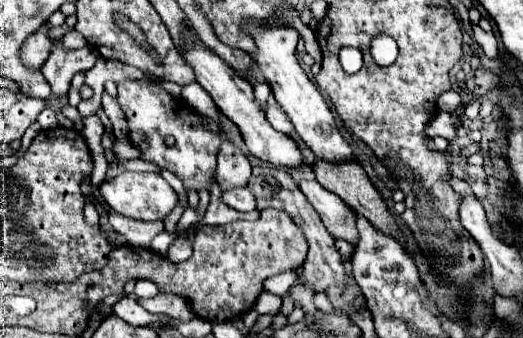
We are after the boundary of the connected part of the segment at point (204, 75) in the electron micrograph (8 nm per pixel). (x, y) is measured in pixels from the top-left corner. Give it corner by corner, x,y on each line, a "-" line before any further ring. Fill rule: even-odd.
186,24
186,28
184,28
182,34
180,34
180,46
182,46
180,54
182,54
182,58
186,60
186,64
194,70
196,82
210,94
210,98
212,98
214,104
222,110
222,114
228,116
228,118
240,128
240,132
242,132
242,136
244,136
244,142
246,142
248,150
250,150
254,156
258,156
260,160
272,162
274,166
286,166
286,168
298,166
298,164
304,162
304,158
302,158
296,142
294,142
290,136
286,136
286,134
282,134
282,132
276,132
276,130
268,124
268,120
266,120
266,116
264,116
264,106
260,106
260,104
256,102
254,94
252,94
252,84
250,84
244,76
240,76
238,72
234,72
234,70
232,70
218,54
214,54
204,42
200,42
198,32
196,32
190,24

